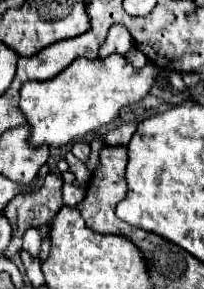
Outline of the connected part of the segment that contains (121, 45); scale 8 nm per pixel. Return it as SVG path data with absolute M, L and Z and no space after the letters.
M112 25L110 31L108 31L108 37L100 49L100 57L108 57L112 53L118 53L118 55L126 55L130 49L134 47L134 41L128 33L128 29L124 25Z

